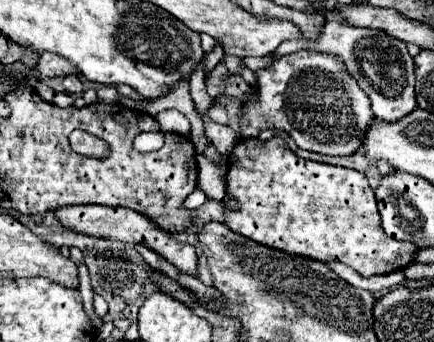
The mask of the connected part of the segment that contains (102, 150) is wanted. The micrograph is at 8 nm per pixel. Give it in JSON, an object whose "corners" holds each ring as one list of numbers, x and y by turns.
{"corners":[[74,130,71,133,71,150,83,156,97,156,97,158,107,154,105,142,97,140,97,136,91,136,83,130]]}

